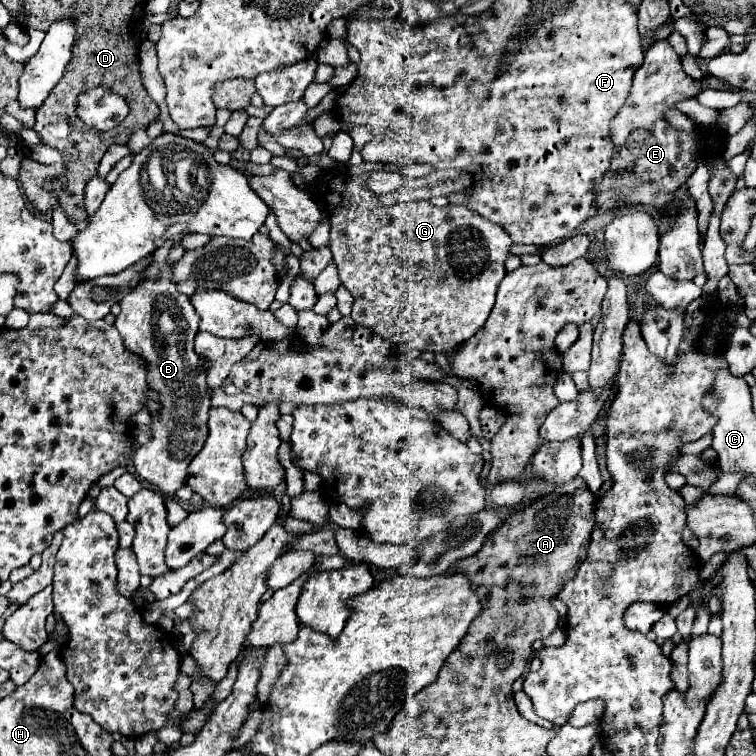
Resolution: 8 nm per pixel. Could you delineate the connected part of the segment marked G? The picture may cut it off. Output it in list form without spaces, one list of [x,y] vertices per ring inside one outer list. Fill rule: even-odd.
[[[337,168],[335,172],[329,172],[329,174],[323,174],[323,178],[317,182],[319,186],[319,192],[317,192],[317,198],[321,198],[321,206],[325,206],[327,210],[331,208],[333,212],[337,210],[337,216],[331,216],[331,236],[329,236],[329,248],[333,250],[333,258],[337,262],[337,268],[339,268],[339,278],[341,278],[341,284],[351,292],[351,296],[355,298],[355,304],[353,304],[353,312],[351,312],[351,318],[373,330],[375,334],[387,338],[389,342],[393,344],[407,344],[409,348],[415,348],[415,350],[423,350],[423,352],[453,352],[457,350],[457,346],[465,340],[469,340],[487,320],[493,304],[495,304],[495,296],[497,296],[497,288],[499,288],[499,282],[503,280],[503,276],[507,274],[505,270],[505,258],[509,256],[509,246],[511,246],[511,238],[507,236],[507,232],[503,232],[503,228],[499,228],[497,224],[485,220],[483,216],[471,212],[469,208],[465,206],[445,206],[445,208],[437,208],[425,200],[415,200],[415,202],[403,202],[403,204],[395,204],[393,206],[381,206],[375,198],[373,192],[369,192],[367,188],[363,188],[363,180],[367,178],[367,172],[361,174],[361,176],[355,176],[355,178],[349,178],[345,176],[345,168]],[[335,176],[335,184],[327,184],[327,180],[331,180]]]

